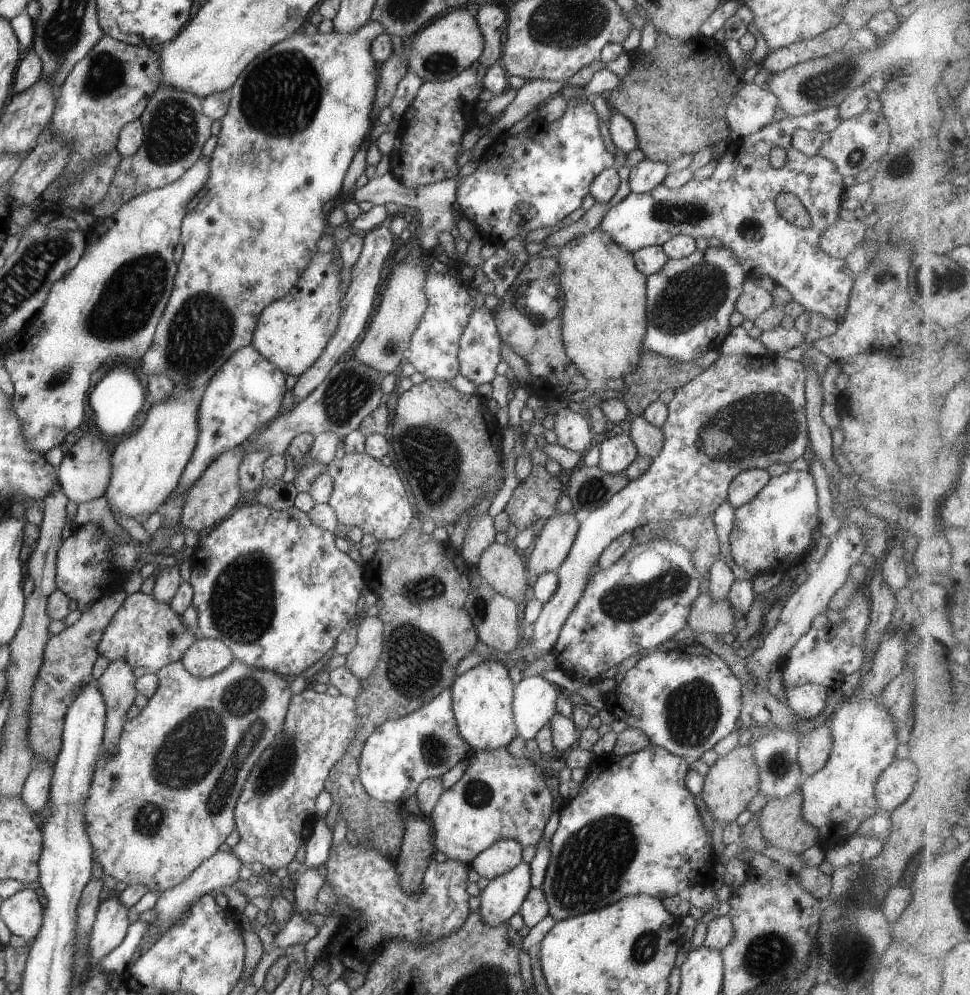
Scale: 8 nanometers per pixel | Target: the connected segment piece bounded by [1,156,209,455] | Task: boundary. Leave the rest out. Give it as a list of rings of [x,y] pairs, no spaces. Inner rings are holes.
[[[207,158],[197,159],[193,166],[190,166],[177,180],[171,182],[171,184],[166,184],[161,188],[156,188],[155,190],[147,190],[147,192],[141,192],[139,196],[123,202],[115,212],[111,212],[107,218],[95,219],[92,226],[87,228],[85,231],[85,250],[81,253],[80,259],[77,264],[63,275],[63,278],[59,278],[57,282],[51,284],[49,292],[47,292],[47,298],[43,302],[43,306],[39,308],[39,312],[31,318],[28,325],[25,326],[19,334],[15,334],[11,340],[5,343],[5,355],[2,358],[1,364],[3,368],[7,370],[11,384],[13,386],[13,398],[12,407],[15,416],[20,419],[21,434],[25,438],[25,450],[31,452],[39,452],[39,454],[44,455],[47,450],[53,448],[53,446],[59,446],[63,439],[67,437],[67,434],[77,428],[83,420],[83,414],[85,414],[85,396],[87,396],[87,388],[89,388],[89,376],[93,372],[99,374],[97,368],[103,368],[113,364],[113,362],[135,362],[139,360],[139,356],[147,350],[147,346],[151,344],[151,339],[153,338],[153,333],[157,322],[159,322],[159,316],[163,314],[163,309],[167,306],[167,301],[172,289],[172,284],[174,281],[174,276],[176,273],[176,264],[173,260],[173,247],[175,244],[179,243],[181,221],[183,216],[187,212],[187,208],[190,201],[197,193],[197,191],[203,186],[203,182],[207,180],[207,172],[209,172],[209,160]]]

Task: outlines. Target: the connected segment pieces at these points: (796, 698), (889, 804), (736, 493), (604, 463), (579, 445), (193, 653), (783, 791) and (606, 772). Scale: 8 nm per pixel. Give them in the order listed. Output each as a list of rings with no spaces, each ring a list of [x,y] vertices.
[[[812,682],[795,684],[785,686],[782,691],[790,709],[805,720],[815,718],[825,708],[827,688],[820,684]]]
[[[893,759],[877,776],[873,786],[878,809],[891,812],[911,794],[917,769],[909,759]]]
[[[747,469],[740,472],[731,480],[727,488],[727,503],[733,509],[747,504],[757,492],[769,482],[769,475],[765,469]]]
[[[606,434],[598,444],[596,467],[609,474],[619,474],[638,455],[628,434]]]
[[[563,406],[554,413],[552,430],[556,434],[557,444],[584,454],[591,441],[592,427],[587,417],[584,413],[573,412],[567,406]]]
[[[198,636],[185,650],[180,661],[195,678],[209,678],[234,660],[231,650],[221,640]]]
[[[771,728],[749,744],[751,754],[755,759],[755,766],[757,766],[758,792],[767,799],[787,796],[795,790],[800,790],[800,784],[803,780],[801,772],[799,772],[799,766],[797,766],[797,749],[799,748],[800,739],[801,737],[793,731]]]
[[[650,744],[645,750],[621,755],[621,758],[615,760],[615,762],[609,762],[608,764],[605,763],[605,760],[597,758],[588,766],[585,778],[578,784],[576,796],[564,801],[563,806],[560,807],[558,825],[549,842],[549,864],[547,864],[547,870],[545,870],[541,890],[548,901],[548,917],[552,922],[559,922],[559,920],[600,909],[610,905],[611,902],[617,902],[617,900],[625,898],[625,896],[645,895],[661,900],[677,894],[684,895],[684,892],[691,886],[707,886],[715,882],[714,866],[717,858],[711,849],[711,838],[709,838],[710,836],[705,830],[705,826],[703,826],[693,796],[685,788],[684,778],[689,762]]]

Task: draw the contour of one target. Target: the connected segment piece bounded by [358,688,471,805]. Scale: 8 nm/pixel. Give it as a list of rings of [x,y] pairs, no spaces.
[[[445,688],[433,700],[401,718],[385,720],[366,738],[358,760],[362,787],[377,802],[402,805],[426,778],[440,777],[471,751],[459,736],[451,710],[451,690]]]

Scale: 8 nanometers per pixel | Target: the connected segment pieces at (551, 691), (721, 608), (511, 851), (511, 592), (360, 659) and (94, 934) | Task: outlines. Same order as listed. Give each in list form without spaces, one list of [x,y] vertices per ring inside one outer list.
[[[540,676],[522,678],[513,687],[515,734],[531,740],[555,714],[555,700],[561,690]]]
[[[709,591],[698,595],[693,601],[685,626],[689,626],[695,634],[723,634],[735,626],[728,600],[711,600]]]
[[[510,838],[498,840],[479,852],[469,867],[472,867],[479,877],[490,881],[521,862],[521,848],[519,842]]]
[[[491,543],[479,556],[477,572],[484,584],[495,592],[513,600],[515,604],[526,604],[527,569],[521,563],[521,553],[510,543]]]
[[[362,615],[357,626],[357,640],[345,659],[345,668],[357,678],[365,680],[377,666],[383,648],[381,620],[376,616]]]
[[[112,895],[109,898],[102,896],[87,944],[92,964],[101,960],[105,954],[109,954],[123,940],[129,925],[127,919],[129,911],[131,911],[129,908],[121,906],[117,896]]]

